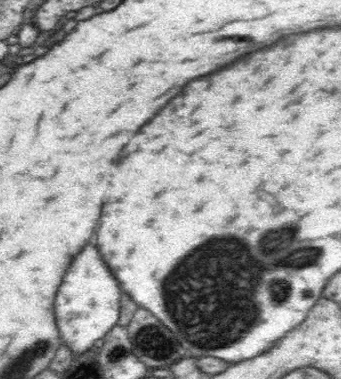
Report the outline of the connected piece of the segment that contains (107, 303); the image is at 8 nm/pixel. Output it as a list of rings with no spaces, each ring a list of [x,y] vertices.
[[[86,243],[80,253],[66,267],[66,273],[60,281],[56,293],[56,325],[62,341],[66,342],[75,353],[84,353],[92,347],[114,324],[120,313],[120,296],[123,292],[113,269],[98,249],[96,243]]]

